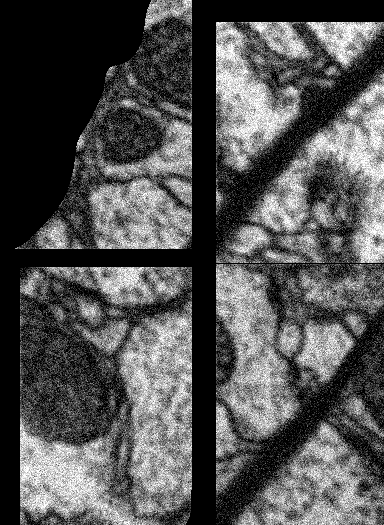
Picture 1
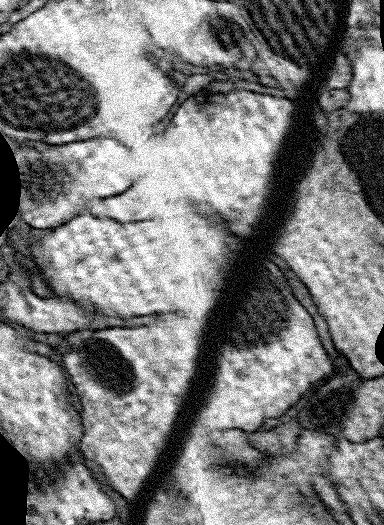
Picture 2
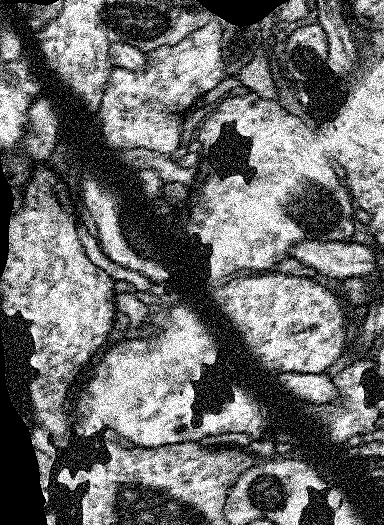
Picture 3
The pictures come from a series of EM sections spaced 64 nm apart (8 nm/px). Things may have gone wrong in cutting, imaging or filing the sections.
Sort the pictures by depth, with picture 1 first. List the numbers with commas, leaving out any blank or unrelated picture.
1, 2, 3

